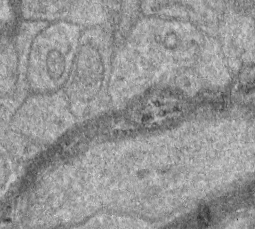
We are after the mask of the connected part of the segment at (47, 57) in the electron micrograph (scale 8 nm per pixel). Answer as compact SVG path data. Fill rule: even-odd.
M59 20L51 23L34 38L27 69L27 79L32 93L49 93L64 86L70 74L83 30L78 24Z

